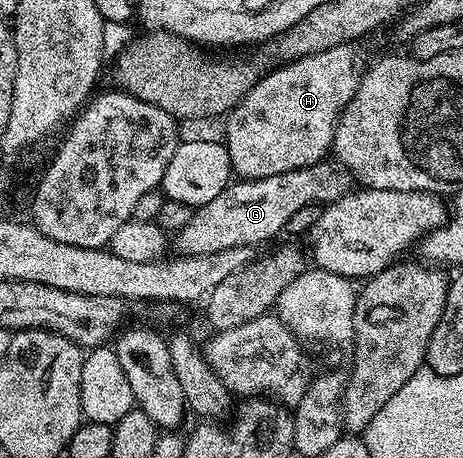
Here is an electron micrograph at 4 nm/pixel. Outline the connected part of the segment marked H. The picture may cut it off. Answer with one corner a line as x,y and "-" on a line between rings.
341,43
332,49
324,49
324,53
312,53
308,57
300,57
291,63
283,63
275,66
275,71
267,70
265,74
263,74
255,87
234,106
234,110
229,112
224,119
224,122
226,122
226,136
224,136
224,142
228,149
228,157
230,158
233,174
237,176
239,180
263,179
269,175
279,175
280,173
295,171
296,169
304,169
305,167
311,167
312,165
323,162
323,160
331,154
334,145
334,130
338,124
338,118
342,116
342,110
348,105
348,101
352,101
352,97
358,88
358,83
362,80
364,74
363,64
358,64
358,49
357,46

